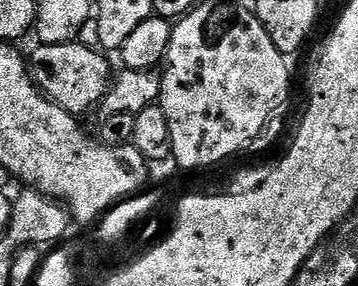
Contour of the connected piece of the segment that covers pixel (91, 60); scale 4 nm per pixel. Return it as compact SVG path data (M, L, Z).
M77 42L68 44L39 43L34 53L29 53L30 76L39 90L54 104L59 104L65 112L81 117L89 108L97 109L112 83L110 64L101 56L101 51Z

